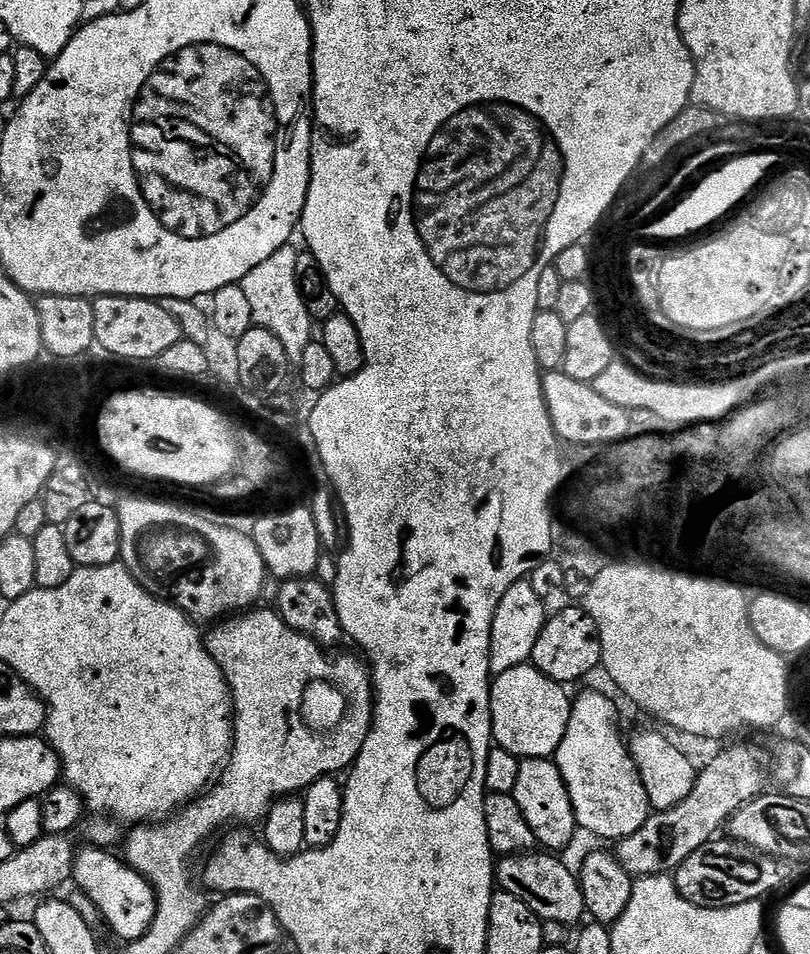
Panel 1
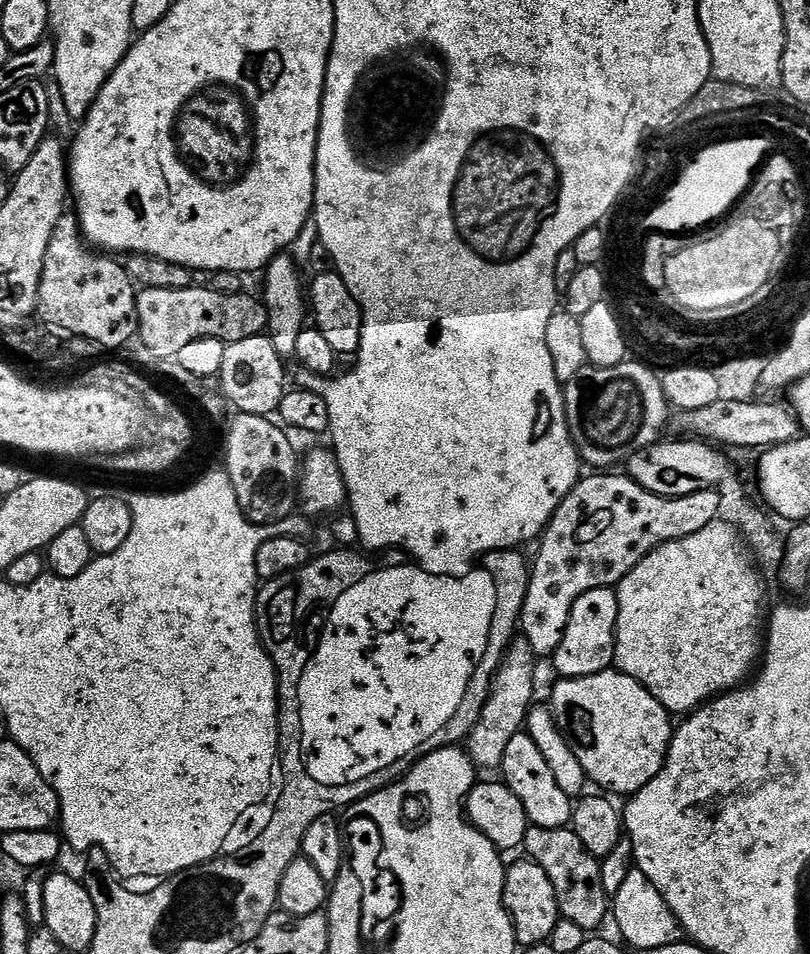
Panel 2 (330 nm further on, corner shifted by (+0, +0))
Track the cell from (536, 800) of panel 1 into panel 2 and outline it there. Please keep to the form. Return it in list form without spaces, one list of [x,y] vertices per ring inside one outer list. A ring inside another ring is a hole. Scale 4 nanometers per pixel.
[[[527,731],[514,734],[514,739],[506,746],[506,755],[502,758],[502,766],[498,770],[502,777],[502,782],[510,790],[514,790],[514,795],[518,797],[518,802],[522,802],[522,810],[526,810],[529,825],[538,828],[566,828],[572,823],[572,809],[574,807],[573,797],[568,796],[558,786],[558,778],[550,771],[550,765],[546,762],[546,757],[538,750],[534,743],[534,738],[530,738]]]

